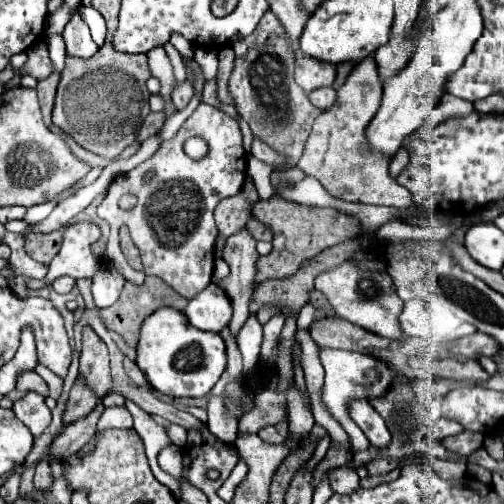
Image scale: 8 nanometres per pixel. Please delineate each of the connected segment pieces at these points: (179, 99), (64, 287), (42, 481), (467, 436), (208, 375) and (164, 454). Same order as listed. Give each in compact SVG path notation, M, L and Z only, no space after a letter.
M185 80L185 82L181 82L175 90L173 90L173 104L175 104L175 108L177 110L183 110L187 104L189 104L189 100L193 98L193 86L191 86L191 82L189 80Z
M57 278L51 286L53 286L53 290L55 290L57 294L67 294L67 292L73 290L75 282L77 282L75 278Z
M41 458L41 460L35 464L35 480L33 480L33 484L35 484L35 488L39 488L39 490L45 490L45 488L49 488L49 486L53 484L49 460L43 460L43 458Z
M459 432L455 436L449 436L449 438L443 438L441 444L449 450L449 452L455 452L459 456L469 456L471 452L479 450L483 446L483 434L481 432Z
M159 308L147 316L147 320L143 320L139 344L135 350L135 364L145 374L151 388L169 396L207 396L215 382L221 378L227 364L221 336L193 328L185 314L175 308Z
M169 446L165 450L159 452L159 466L161 470L165 470L167 474L173 474L173 476L181 476L181 450L177 446Z

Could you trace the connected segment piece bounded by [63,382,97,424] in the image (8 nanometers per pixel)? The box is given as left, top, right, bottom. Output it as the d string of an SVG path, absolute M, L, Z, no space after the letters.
M74 384L69 392L69 400L63 412L63 420L65 424L71 420L79 420L79 416L85 416L87 412L91 412L91 408L95 408L97 400L94 394L89 392L89 388L85 384Z

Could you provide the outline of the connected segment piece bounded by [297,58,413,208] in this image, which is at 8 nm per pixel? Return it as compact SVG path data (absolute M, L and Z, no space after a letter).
M365 58L351 70L345 84L337 90L337 102L315 120L297 168L301 168L307 176L317 178L323 188L339 200L408 208L413 204L411 194L397 186L397 182L389 176L387 156L371 152L365 138L365 128L377 114L379 104L381 80L377 76L377 64L373 58Z

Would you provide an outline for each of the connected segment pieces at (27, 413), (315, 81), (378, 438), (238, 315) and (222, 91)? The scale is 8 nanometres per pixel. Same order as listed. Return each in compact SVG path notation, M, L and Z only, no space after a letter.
M29 392L21 400L13 404L15 416L31 430L31 434L37 438L43 434L43 430L51 422L51 410L45 404L45 398L37 392Z
M299 56L295 60L295 80L309 94L317 88L331 86L335 80L335 66L327 62L313 60L309 56Z
M355 400L349 404L349 414L357 422L357 426L363 430L371 446L377 450L385 450L391 442L391 434L387 432L387 426L383 424L383 418L373 410L373 406L365 400Z
M241 228L227 238L223 260L231 266L231 274L227 280L223 280L223 286L233 304L233 318L229 324L233 338L249 318L249 302L253 294L257 258L259 254L255 250L255 238L247 232L247 228Z
M225 46L219 50L219 72L217 72L217 84L219 84L219 98L225 104L231 104L231 96L227 92L227 80L233 70L233 48Z

